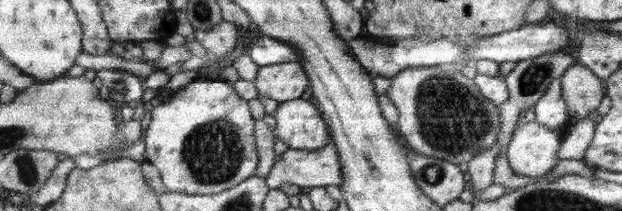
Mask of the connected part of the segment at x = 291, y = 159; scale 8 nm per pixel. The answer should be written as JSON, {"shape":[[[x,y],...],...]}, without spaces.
{"shape":[[[329,142],[320,150],[296,150],[289,148],[275,159],[274,165],[264,180],[269,190],[280,189],[282,184],[292,184],[309,190],[315,187],[327,187],[331,184],[342,186],[344,175],[342,175],[342,165],[338,159],[338,153],[333,142]]]}

